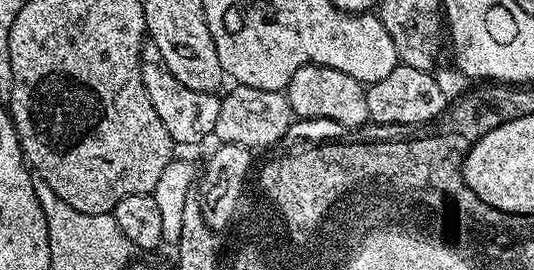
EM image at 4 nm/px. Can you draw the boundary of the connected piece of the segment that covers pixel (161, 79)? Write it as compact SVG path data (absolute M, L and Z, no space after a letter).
M151 42L145 43L144 49L140 51L140 69L142 86L146 86L150 103L154 105L158 118L162 118L162 126L166 126L173 145L200 144L215 133L221 101L216 92L199 92L190 90L190 86L182 86L182 82L170 74L162 58L162 50L158 50L158 46Z

